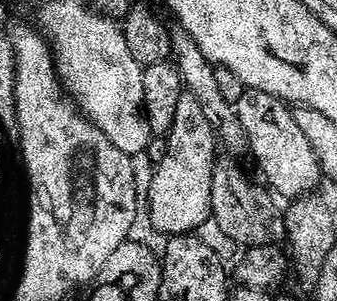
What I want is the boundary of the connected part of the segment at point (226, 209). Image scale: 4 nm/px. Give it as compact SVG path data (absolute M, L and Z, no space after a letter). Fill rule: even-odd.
M223 153L215 161L215 178L211 185L211 213L219 231L225 238L231 239L236 235L239 239L251 239L256 244L282 244L287 237L283 211L278 207L276 196L266 186L254 183L243 172L238 158Z

